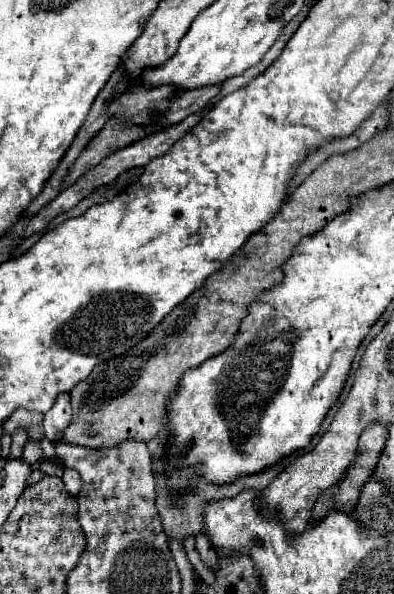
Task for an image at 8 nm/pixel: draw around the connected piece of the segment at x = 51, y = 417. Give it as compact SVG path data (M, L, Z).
M62 393L54 401L54 407L44 415L44 433L50 441L62 439L62 431L70 425L72 419L72 407L70 407L70 395Z

